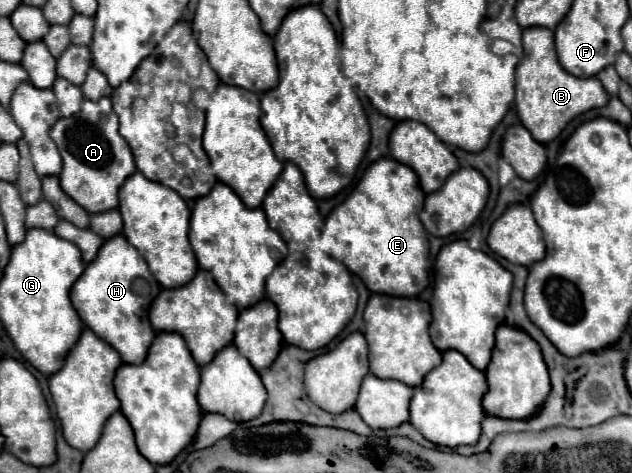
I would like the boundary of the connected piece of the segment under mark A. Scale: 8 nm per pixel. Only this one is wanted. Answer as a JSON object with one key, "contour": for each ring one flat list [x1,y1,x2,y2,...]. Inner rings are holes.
{"contour":[[84,100,78,116,58,118,50,130,50,138,56,142,64,162,62,174,58,176,62,190,90,214,118,208,118,190,136,172,136,166,126,140,118,132,118,116,112,100]]}

